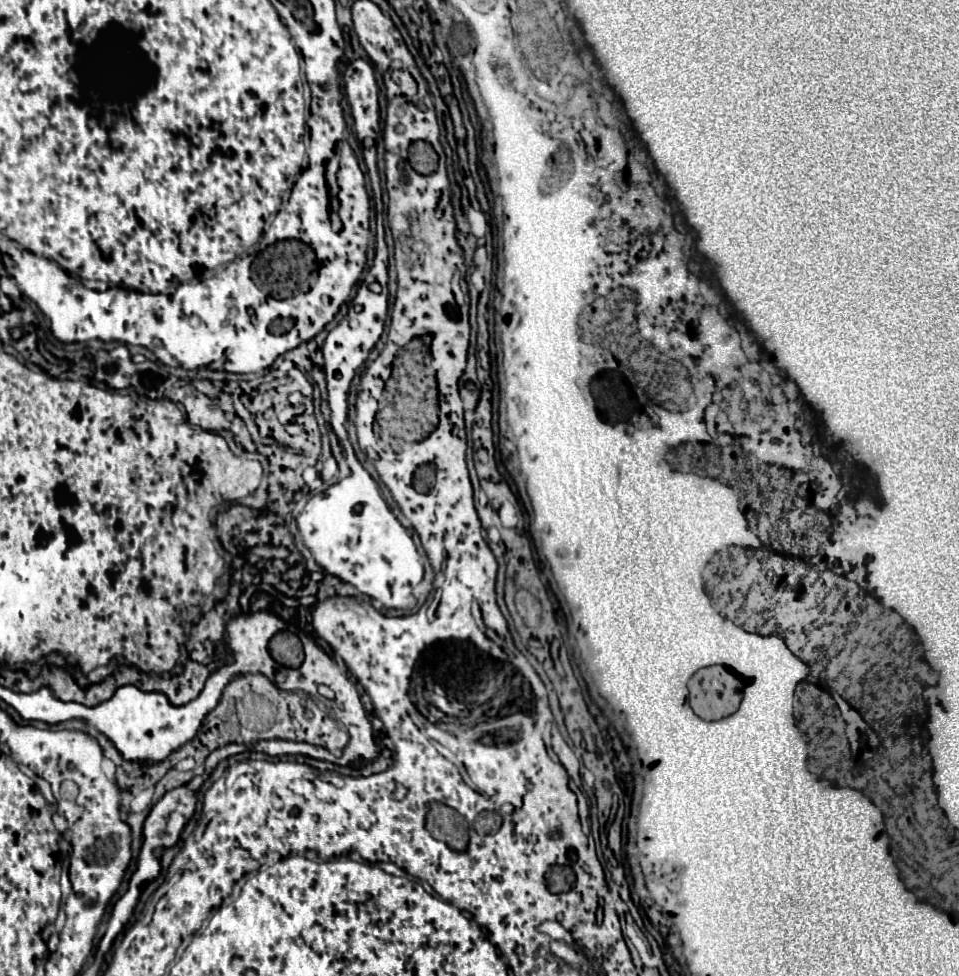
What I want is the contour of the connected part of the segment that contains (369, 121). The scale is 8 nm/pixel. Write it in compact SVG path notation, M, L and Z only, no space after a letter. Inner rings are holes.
M353 59L343 71L343 83L355 131L381 131L377 105L379 89L375 85L373 67L363 59Z

